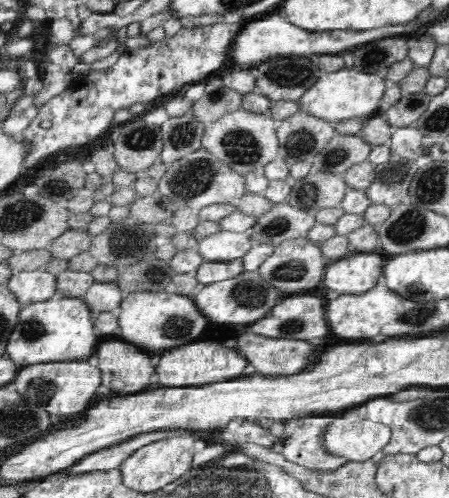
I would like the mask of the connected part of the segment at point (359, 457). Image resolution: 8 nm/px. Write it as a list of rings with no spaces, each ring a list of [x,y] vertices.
[[[352,407],[343,416],[334,417],[334,422],[325,432],[325,445],[330,452],[344,456],[347,461],[364,462],[381,452],[390,442],[390,438],[392,429],[388,425],[370,419],[360,420],[357,407]]]

